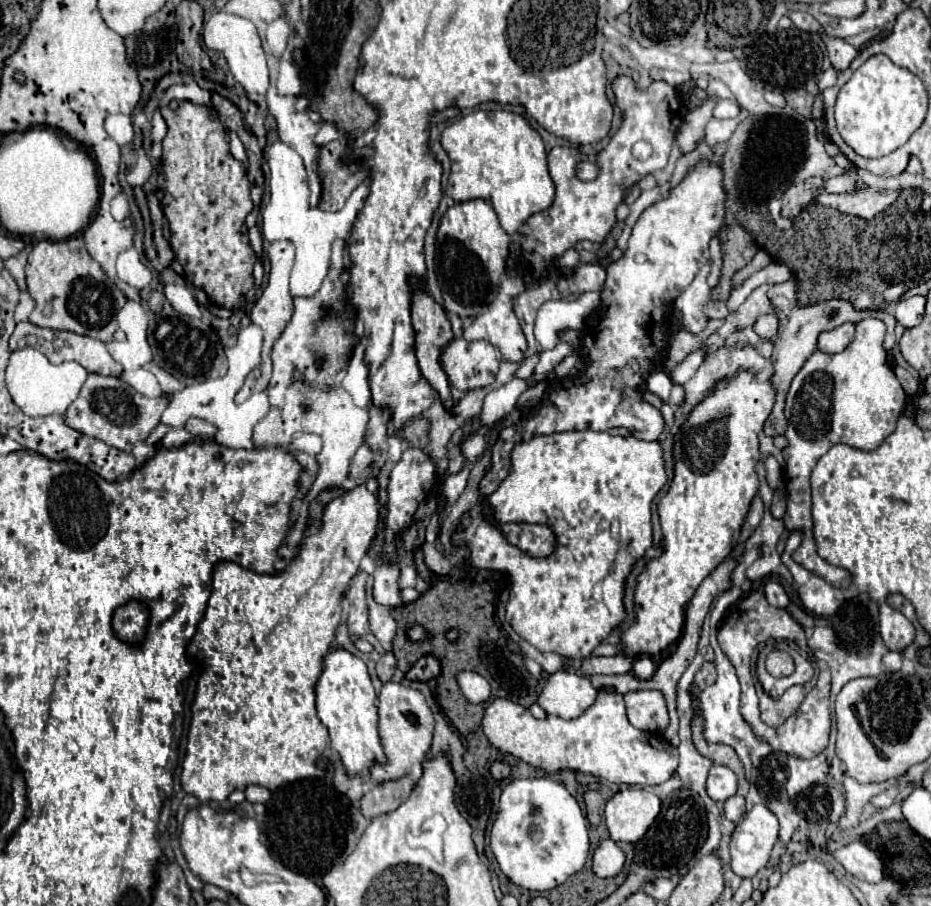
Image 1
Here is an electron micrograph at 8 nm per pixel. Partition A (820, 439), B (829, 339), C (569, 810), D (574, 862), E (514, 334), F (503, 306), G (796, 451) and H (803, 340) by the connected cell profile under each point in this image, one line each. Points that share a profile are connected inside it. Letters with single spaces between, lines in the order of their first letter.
A G
B
C D
E F
H

